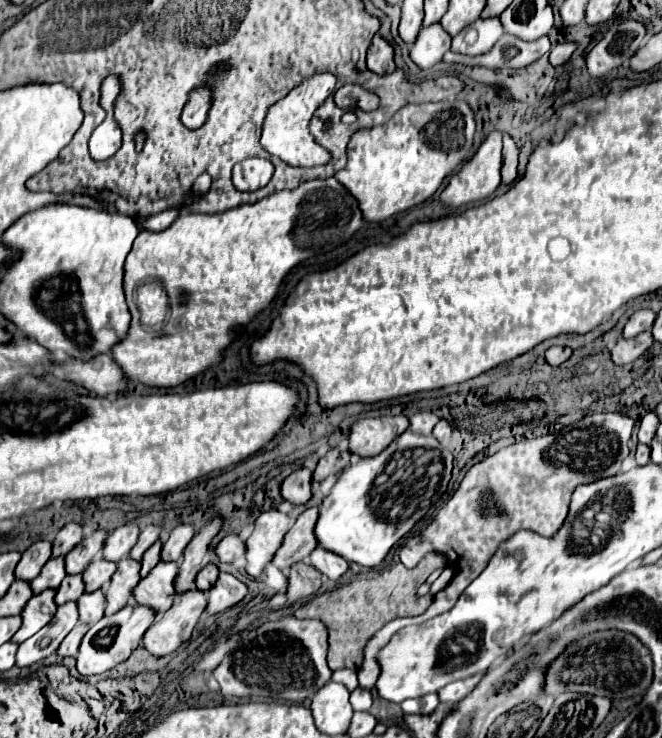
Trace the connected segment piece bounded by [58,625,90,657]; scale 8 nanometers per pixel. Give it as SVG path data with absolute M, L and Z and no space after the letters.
M76 625L70 633L68 633L68 637L62 641L62 645L58 647L58 655L62 655L62 657L66 657L66 655L72 655L72 657L76 657L78 655L78 645L80 645L80 641L82 641L82 637L88 633L88 625Z

